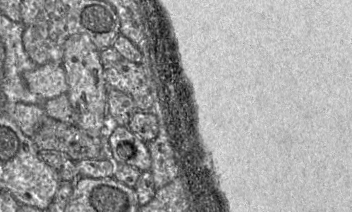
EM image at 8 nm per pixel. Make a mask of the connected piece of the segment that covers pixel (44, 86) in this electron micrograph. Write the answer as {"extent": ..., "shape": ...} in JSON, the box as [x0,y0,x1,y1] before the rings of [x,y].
{"extent":[23,63,68,100],"shape":[[[58,63],[38,65],[34,70],[25,72],[23,74],[23,80],[29,91],[45,100],[66,94],[68,90],[65,71],[62,65]]]}

